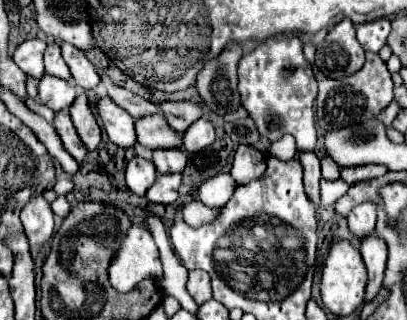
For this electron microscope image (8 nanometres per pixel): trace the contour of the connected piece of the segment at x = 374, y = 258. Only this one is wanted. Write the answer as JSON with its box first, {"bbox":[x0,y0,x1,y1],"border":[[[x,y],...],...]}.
{"bbox":[361,236,387,302],"border":[[[367,236],[361,242],[361,256],[363,256],[363,262],[369,272],[365,302],[373,302],[373,298],[377,296],[381,282],[383,282],[383,272],[385,272],[385,262],[387,262],[387,246],[381,238]]]}

